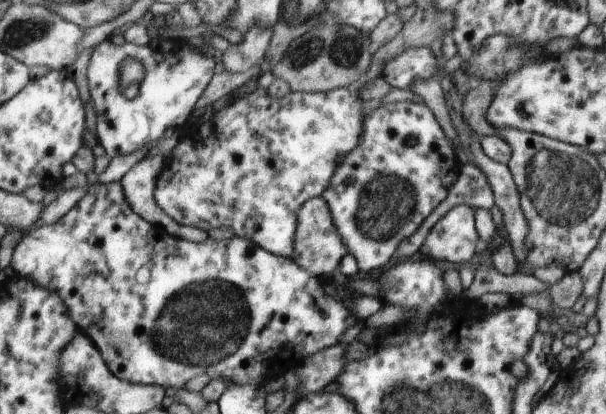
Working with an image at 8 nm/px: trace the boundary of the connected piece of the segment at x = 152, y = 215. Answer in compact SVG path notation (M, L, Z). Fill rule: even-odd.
M155 155L152 161L134 164L120 180L126 201L130 207L150 225L164 229L170 235L189 242L202 243L209 237L207 231L192 226L180 225L158 207L154 199L154 186L162 171L164 156Z

